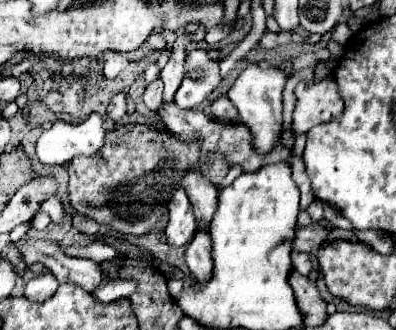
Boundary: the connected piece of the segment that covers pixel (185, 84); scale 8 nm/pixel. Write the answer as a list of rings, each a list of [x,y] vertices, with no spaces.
[[[192,50],[186,56],[186,72],[174,102],[180,108],[198,108],[212,90],[220,88],[218,62],[210,60],[206,50]]]

